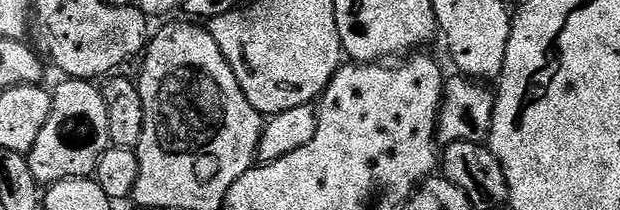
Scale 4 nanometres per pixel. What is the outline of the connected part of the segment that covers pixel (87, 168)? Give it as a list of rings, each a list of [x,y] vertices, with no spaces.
[[[67,78],[59,87],[54,87],[51,95],[51,111],[45,120],[45,128],[41,128],[41,136],[37,136],[37,144],[33,144],[30,154],[27,155],[27,163],[33,176],[41,184],[70,178],[85,178],[94,175],[95,166],[110,146],[109,112],[105,112],[102,89],[91,80]]]

